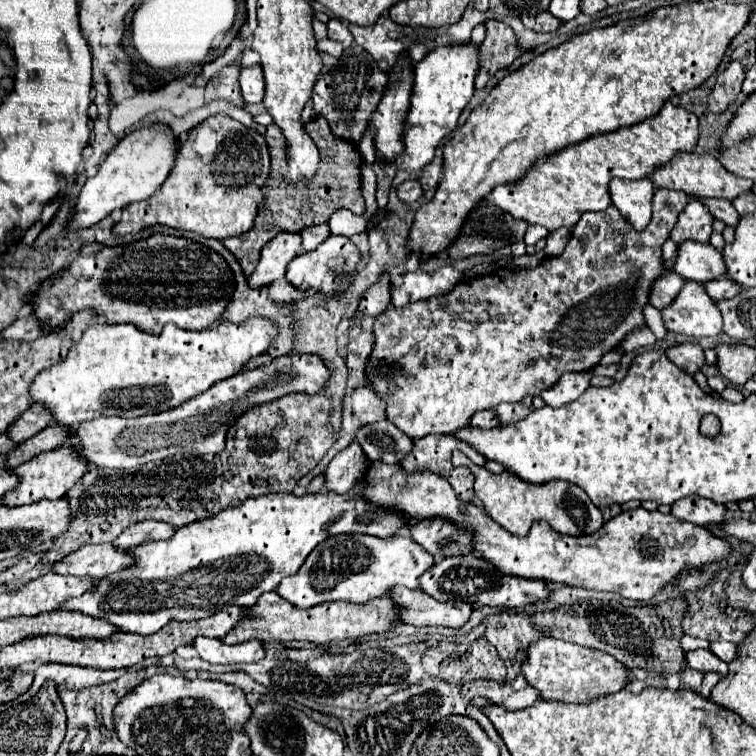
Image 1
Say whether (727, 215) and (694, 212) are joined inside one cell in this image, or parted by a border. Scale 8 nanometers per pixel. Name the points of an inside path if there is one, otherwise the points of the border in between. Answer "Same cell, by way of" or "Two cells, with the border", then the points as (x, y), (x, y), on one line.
Two cells, with the border (689, 200), (697, 200), (698, 202), (701, 202), (710, 211), (710, 214), (715, 219)

